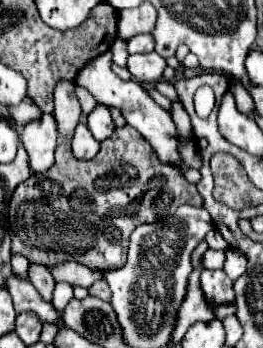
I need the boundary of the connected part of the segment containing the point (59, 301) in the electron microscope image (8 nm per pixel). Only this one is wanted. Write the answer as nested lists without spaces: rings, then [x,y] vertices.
[[[65,281],[57,283],[55,285],[55,293],[53,293],[53,305],[55,305],[55,309],[59,309],[59,313],[63,313],[65,305],[71,299],[73,299],[73,287],[69,283],[65,283]]]

